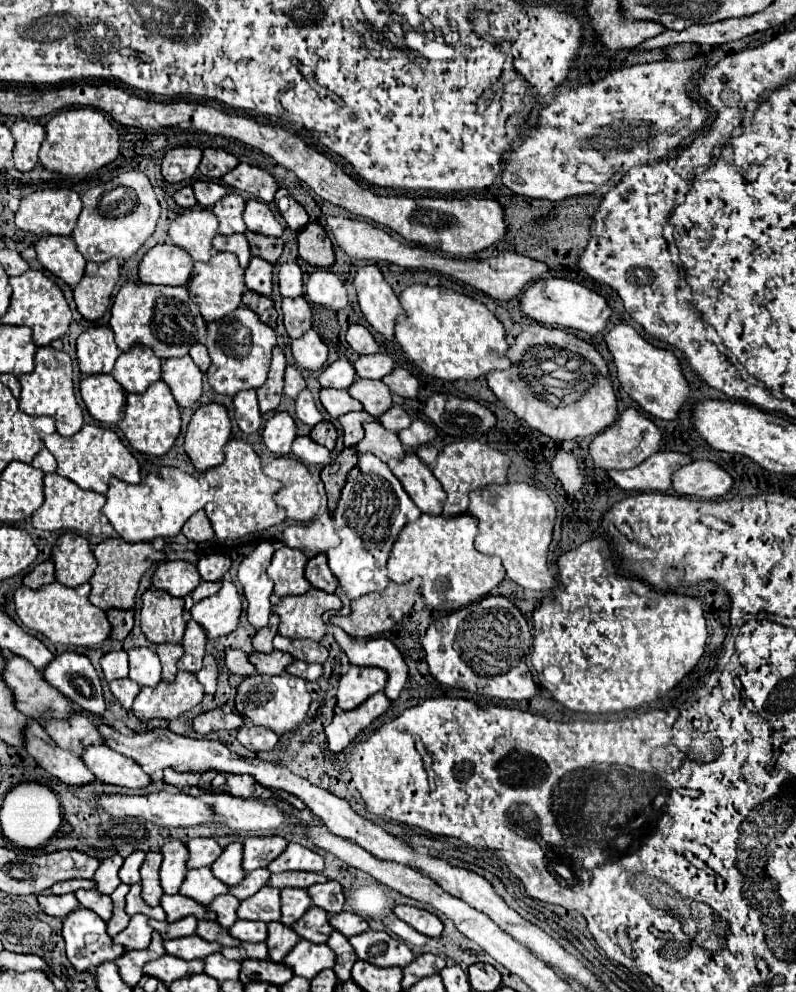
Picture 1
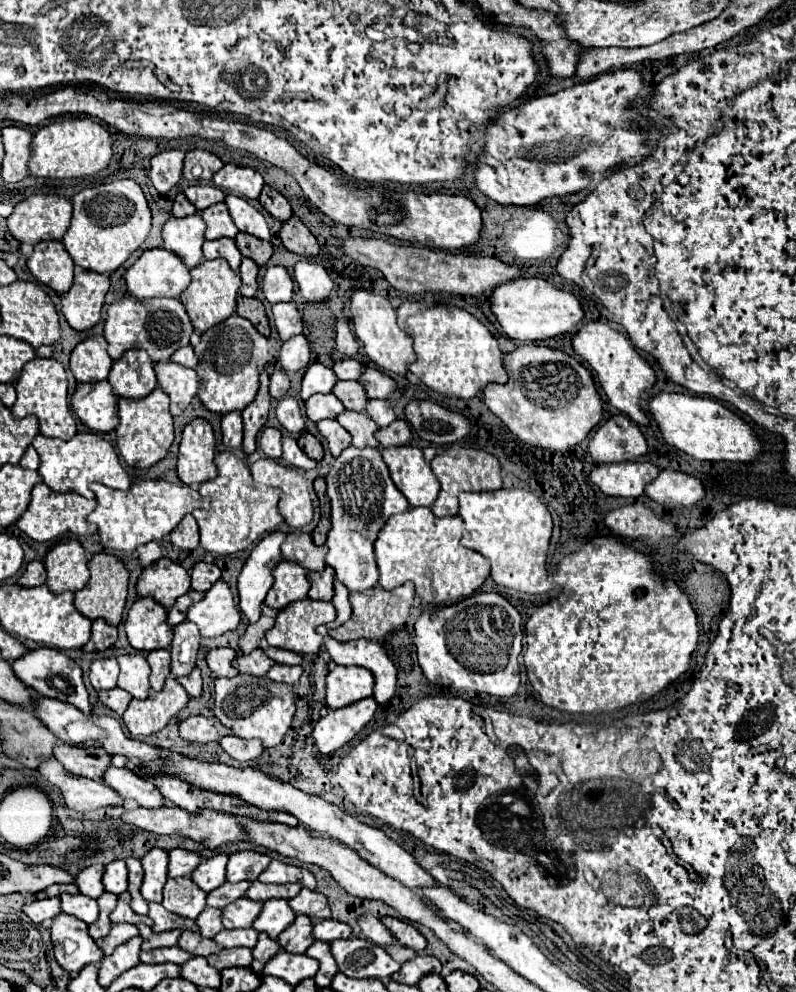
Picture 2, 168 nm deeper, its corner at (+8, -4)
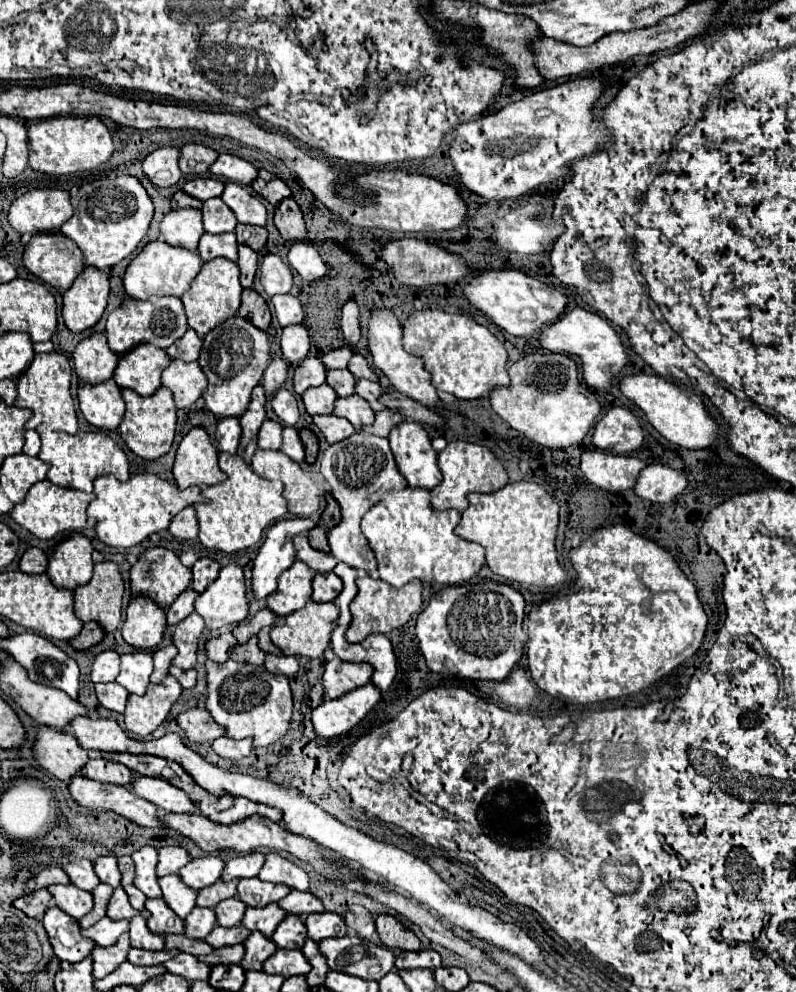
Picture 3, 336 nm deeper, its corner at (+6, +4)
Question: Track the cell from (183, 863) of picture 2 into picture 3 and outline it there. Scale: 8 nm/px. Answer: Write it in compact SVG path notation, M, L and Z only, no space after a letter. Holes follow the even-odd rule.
M165 846L159 850L159 862L157 862L157 870L155 874L167 876L167 874L177 874L187 862L189 862L189 854L187 850L181 850L181 846Z

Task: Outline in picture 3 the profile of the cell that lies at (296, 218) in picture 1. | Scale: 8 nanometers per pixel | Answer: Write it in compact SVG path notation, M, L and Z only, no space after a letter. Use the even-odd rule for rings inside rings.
M259 170L257 178L253 180L251 186L253 186L253 190L259 196L263 196L273 206L277 206L281 200L285 200L285 198L291 196L291 190L287 188L287 184L281 178L277 178L275 174L267 172L267 170Z

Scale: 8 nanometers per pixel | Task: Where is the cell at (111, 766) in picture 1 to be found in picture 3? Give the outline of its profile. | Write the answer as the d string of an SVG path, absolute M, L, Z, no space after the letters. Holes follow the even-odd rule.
M137 776L133 782L133 790L137 796L153 802L165 812L177 812L177 814L199 814L197 806L175 786L169 786L169 782L161 778L147 778Z

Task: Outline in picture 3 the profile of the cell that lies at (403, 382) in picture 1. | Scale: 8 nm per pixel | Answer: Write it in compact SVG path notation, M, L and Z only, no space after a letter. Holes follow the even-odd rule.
M353 354L353 358L349 360L349 366L347 366L355 378L367 378L367 380L377 380L377 374L369 368L367 360L361 356L361 354Z

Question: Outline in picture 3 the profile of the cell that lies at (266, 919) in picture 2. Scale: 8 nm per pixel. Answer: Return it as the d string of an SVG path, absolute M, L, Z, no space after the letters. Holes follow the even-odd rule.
M269 904L265 908L247 908L245 916L241 920L241 924L247 930L259 930L263 936L271 938L271 934L275 932L275 926L285 918L285 910L281 910L277 904Z

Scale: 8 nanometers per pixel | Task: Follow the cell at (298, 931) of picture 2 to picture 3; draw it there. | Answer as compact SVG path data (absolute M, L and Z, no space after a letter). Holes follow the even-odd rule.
M293 914L285 916L285 920L277 926L275 934L271 936L271 940L279 948L295 948L295 950L301 950L305 938L307 938L305 924L299 916L293 916Z

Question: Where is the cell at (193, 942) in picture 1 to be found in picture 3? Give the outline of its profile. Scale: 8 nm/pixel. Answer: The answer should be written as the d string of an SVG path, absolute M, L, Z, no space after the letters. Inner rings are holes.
M131 948L127 954L127 960L135 966L159 966L165 964L169 958L177 956L177 950L161 950L161 952L149 952L149 950L139 950Z

